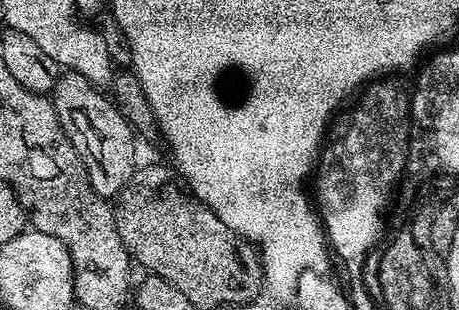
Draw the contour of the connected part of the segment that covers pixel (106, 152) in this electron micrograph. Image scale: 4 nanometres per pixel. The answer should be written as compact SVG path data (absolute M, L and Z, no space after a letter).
M64 70L58 76L50 101L55 106L61 129L81 157L93 189L102 199L110 200L135 176L136 131L131 128L114 102L100 88L94 87L81 73Z

